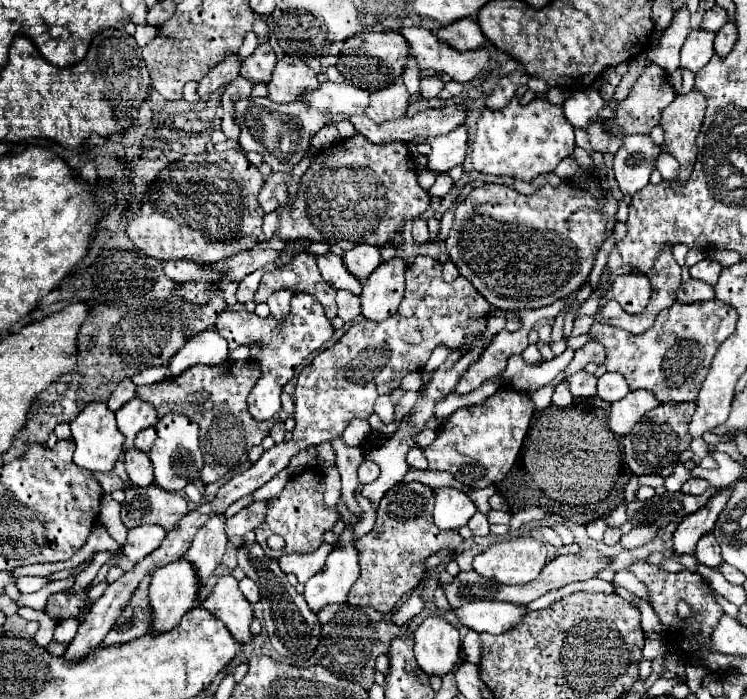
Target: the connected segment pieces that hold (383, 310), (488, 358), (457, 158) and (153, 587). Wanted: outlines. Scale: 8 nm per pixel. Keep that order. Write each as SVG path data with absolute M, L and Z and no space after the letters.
M400 256L384 260L362 288L362 316L368 320L386 320L392 316L404 296L406 262Z
M524 326L518 332L502 330L500 334L496 334L490 340L490 344L482 350L478 360L474 360L474 366L470 366L468 372L462 374L454 392L462 394L462 396L470 394L476 388L480 388L482 382L486 382L494 376L502 376L502 372L506 368L506 358L510 354L520 354L528 346L526 336L528 336L528 328L524 328Z
M462 124L446 136L426 140L432 146L428 154L428 166L432 172L446 172L464 162L468 150L468 128Z
M182 558L158 568L152 574L150 582L150 606L154 610L152 632L166 632L168 628L174 628L180 622L180 618L198 604L198 598L198 578L194 578L194 564L190 564L190 560Z

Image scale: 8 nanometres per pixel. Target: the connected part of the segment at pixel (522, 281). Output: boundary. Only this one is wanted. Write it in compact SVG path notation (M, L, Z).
M562 180L560 186L542 186L536 194L520 194L504 184L486 184L474 188L456 208L454 224L446 240L446 250L464 278L494 306L502 310L542 308L576 292L594 266L596 252L612 234L616 224L618 200L610 194L594 198L594 194L572 180Z

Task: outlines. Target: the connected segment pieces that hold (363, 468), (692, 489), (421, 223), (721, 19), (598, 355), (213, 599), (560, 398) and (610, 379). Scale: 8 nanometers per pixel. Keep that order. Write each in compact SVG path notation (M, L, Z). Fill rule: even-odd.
M364 460L364 462L360 464L360 468L358 468L358 482L360 482L360 486L366 486L366 484L374 482L374 480L378 478L378 472L380 472L378 464Z
M690 478L690 480L684 482L682 492L684 492L684 494L702 494L708 486L710 486L710 484L708 484L708 480L704 480L704 478Z
M416 218L414 224L412 224L412 238L418 242L418 244L424 244L424 242L430 242L430 230L428 230L428 224L424 218Z
M714 6L710 8L704 16L701 24L701 28L708 30L708 32L716 32L718 28L722 28L724 24L728 22L728 12L722 8L722 6Z
M588 340L582 348L578 348L578 350L574 352L572 362L566 366L566 370L564 370L566 380L568 380L568 376L580 372L588 362L602 364L604 358L606 358L606 350L604 350L604 346L602 346L600 342L596 342L596 340Z
M222 576L202 606L208 612L212 612L212 616L226 624L234 640L238 640L240 644L252 642L254 638L250 632L250 624L254 620L252 604L246 602L246 598L242 596L238 580L234 576Z
M560 382L556 388L554 388L554 394L552 394L552 404L564 408L564 406L570 406L572 402L572 394L568 390L568 382Z
M606 372L604 376L598 378L598 390L596 390L596 396L606 400L606 402L614 402L614 400L620 400L624 398L626 394L630 392L624 376L620 374L610 374Z

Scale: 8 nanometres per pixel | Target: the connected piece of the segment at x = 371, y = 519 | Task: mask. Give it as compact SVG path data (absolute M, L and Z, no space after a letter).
M358 495L356 498L363 511L362 520L354 527L354 538L356 538L357 541L372 530L376 521L377 511L367 498L361 495Z

